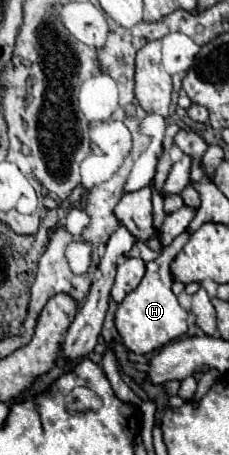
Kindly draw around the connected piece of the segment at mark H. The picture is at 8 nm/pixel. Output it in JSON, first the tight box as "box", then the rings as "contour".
{"box":[114,229,190,353],"contour":[[[186,229],[172,241],[170,247],[164,247],[160,251],[158,259],[146,263],[146,273],[144,273],[140,285],[132,293],[128,293],[124,297],[124,301],[118,305],[114,323],[118,327],[122,343],[134,353],[156,351],[156,349],[164,347],[166,343],[182,337],[188,331],[188,311],[182,309],[182,305],[178,303],[178,297],[170,289],[170,285],[172,285],[170,263],[174,261],[174,257],[180,253],[180,249],[186,245],[188,239],[190,239],[190,231]]]}

